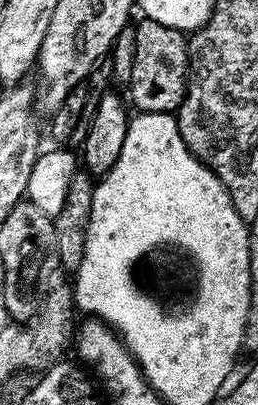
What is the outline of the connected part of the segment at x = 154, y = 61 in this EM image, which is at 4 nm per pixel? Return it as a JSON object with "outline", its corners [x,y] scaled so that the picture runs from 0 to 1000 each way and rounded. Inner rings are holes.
{"outline":[[[547,42],[539,52],[523,57],[512,198],[488,215],[512,230],[508,259],[566,281],[667,281],[694,274],[729,227],[729,94],[717,77],[643,69],[612,49]]]}

